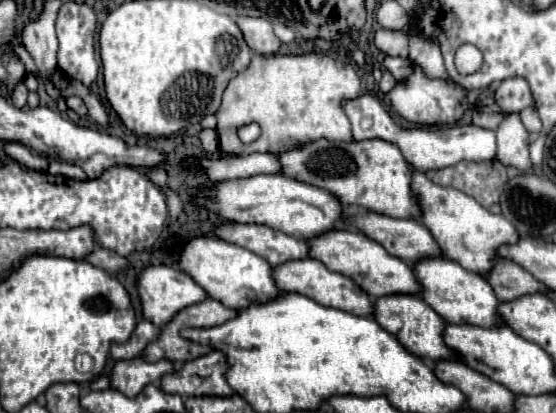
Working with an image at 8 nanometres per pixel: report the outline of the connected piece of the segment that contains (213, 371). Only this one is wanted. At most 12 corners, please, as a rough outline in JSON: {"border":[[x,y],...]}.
{"border":[[219,350],[163,376],[181,396],[233,396],[229,362]]}

